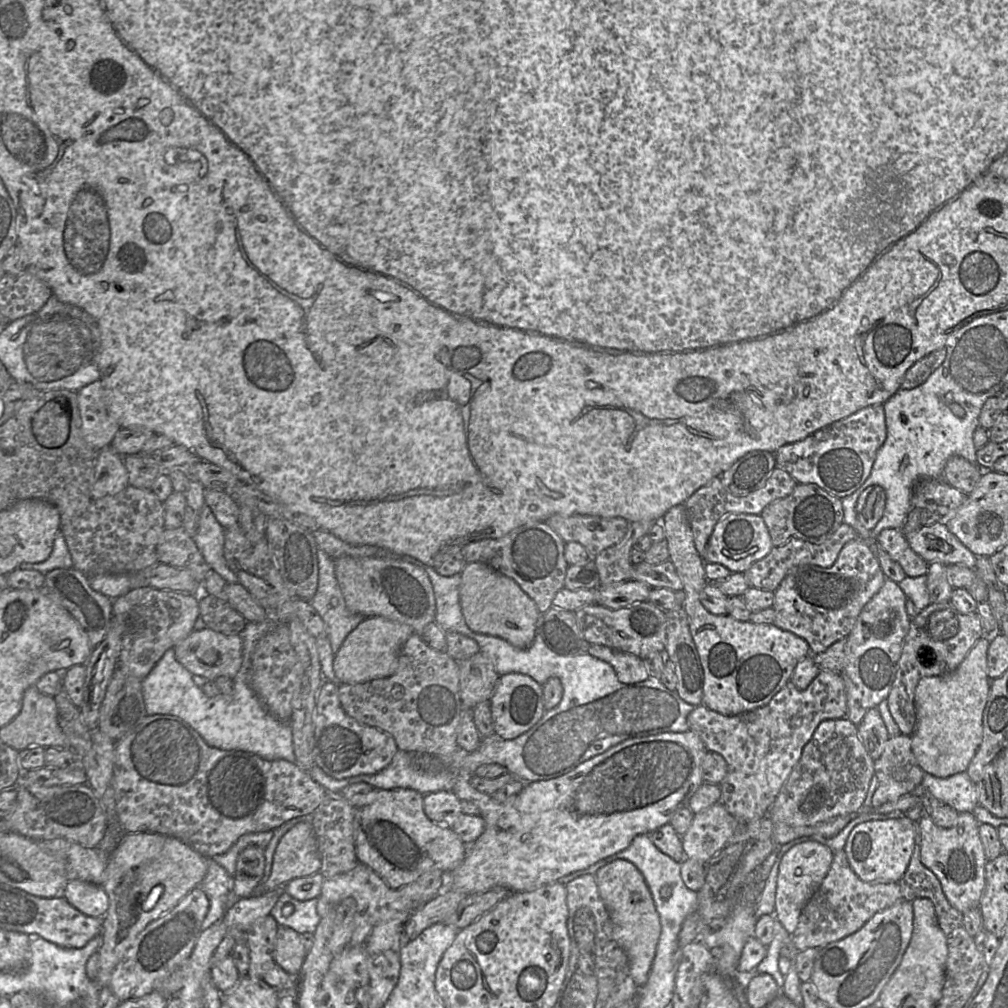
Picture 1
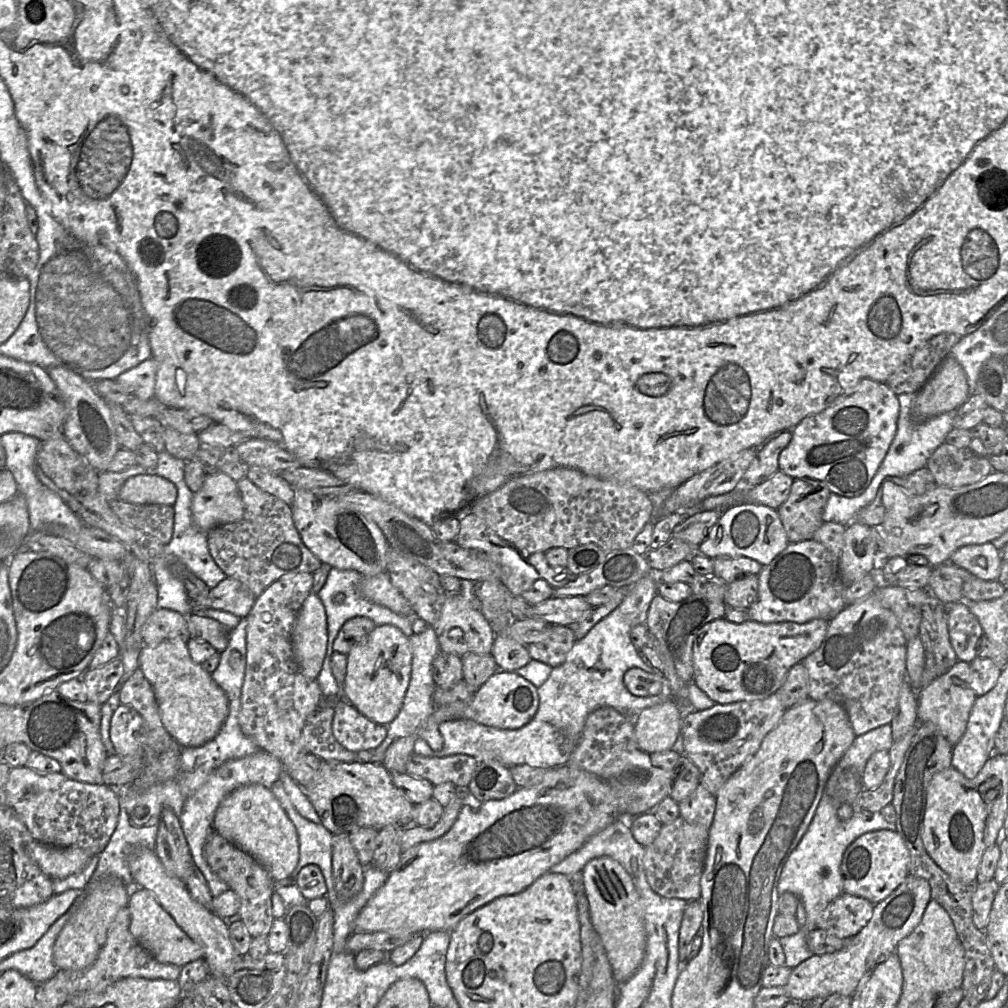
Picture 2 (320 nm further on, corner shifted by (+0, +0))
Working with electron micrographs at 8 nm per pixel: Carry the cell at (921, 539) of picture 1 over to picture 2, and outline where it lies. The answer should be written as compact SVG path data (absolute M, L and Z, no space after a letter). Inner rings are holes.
M991 542L957 549L949 562L983 580L996 581L1001 572L1001 551Z

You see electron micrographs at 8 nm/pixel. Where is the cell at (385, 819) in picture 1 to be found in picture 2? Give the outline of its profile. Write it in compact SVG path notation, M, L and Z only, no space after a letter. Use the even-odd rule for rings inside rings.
M325 761L311 787L304 790L320 817L321 824L333 836L351 834L359 828L381 830L388 824L412 825L414 805L394 785L391 773L381 763Z

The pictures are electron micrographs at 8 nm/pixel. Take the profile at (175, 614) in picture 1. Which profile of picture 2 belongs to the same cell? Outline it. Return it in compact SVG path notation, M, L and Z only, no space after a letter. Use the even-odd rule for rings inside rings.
M226 577L208 594L210 609L223 610L239 618L246 617L251 611L255 597L241 581Z

